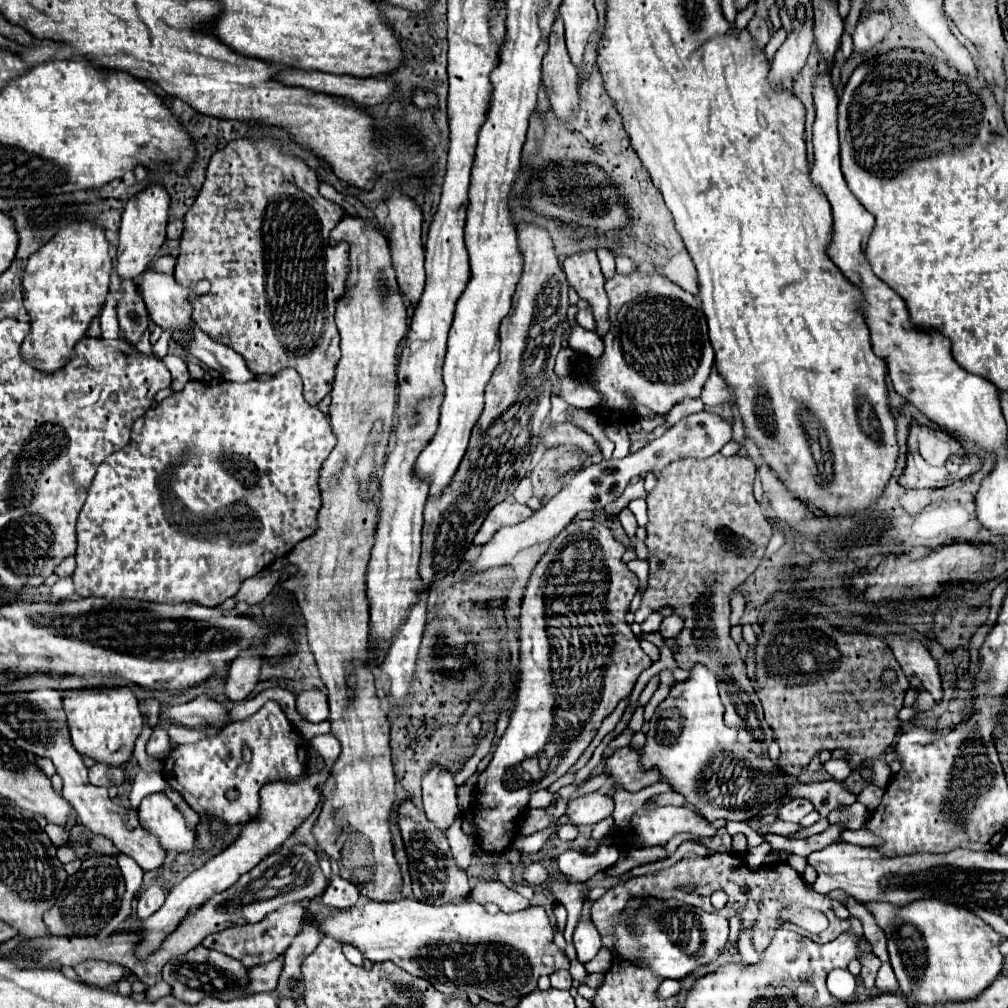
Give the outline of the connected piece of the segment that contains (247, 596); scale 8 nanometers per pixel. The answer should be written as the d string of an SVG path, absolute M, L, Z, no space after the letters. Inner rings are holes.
M265 571L259 573L247 581L243 581L243 587L239 589L239 593L235 595L237 601L245 601L249 605L253 603L261 603L277 585L279 581L279 573L277 571Z

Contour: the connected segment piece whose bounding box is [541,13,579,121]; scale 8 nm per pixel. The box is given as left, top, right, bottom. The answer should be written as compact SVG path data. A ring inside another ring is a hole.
M557 13L555 23L551 27L549 51L543 57L543 73L541 73L543 87L551 101L551 109L561 121L571 117L571 111L577 107L577 99L579 99L577 67L573 65L569 51L565 47L563 31L565 31L563 19Z

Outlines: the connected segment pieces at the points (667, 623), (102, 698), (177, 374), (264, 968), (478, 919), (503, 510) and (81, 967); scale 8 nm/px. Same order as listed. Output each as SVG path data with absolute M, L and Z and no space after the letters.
M671 615L663 619L659 633L661 633L663 639L673 639L673 637L677 637L677 633L679 633L683 627L684 620L678 615Z
M129 687L65 691L63 707L67 713L73 747L81 755L91 757L95 763L103 763L111 767L121 767L131 759L135 741L143 729L143 715Z
M167 355L167 357L163 359L163 363L165 363L165 367L169 369L169 373L171 373L171 377L173 377L173 381L171 381L171 389L173 389L173 391L181 391L181 389L191 381L185 361L179 359L179 357Z
M279 957L277 961L271 961L267 965L259 965L259 967L253 967L249 969L249 987L251 987L251 993L261 993L261 991L267 991L271 993L273 987L277 985L277 979L281 975L281 967L283 967L283 957Z
M397 899L397 901L365 901L357 903L351 909L337 909L323 903L303 905L307 909L307 917L325 937L333 937L341 945L353 945L363 953L371 963L393 961L407 973L415 977L427 979L437 991L453 995L465 991L475 993L491 1003L511 1003L529 995L537 989L537 979L541 975L551 975L557 969L569 969L569 959L561 949L553 943L553 927L549 925L547 913L543 907L527 907L517 913L489 915L483 905L469 901L459 905L429 905L419 903L415 899Z
M513 497L505 499L503 503L497 503L491 513L487 515L487 519L483 521L483 527L479 529L479 533L475 535L475 545L485 545L491 541L491 537L505 525L517 525L521 521L525 521L527 517L531 517L533 511L525 505L519 505Z
M83 961L73 969L83 983L97 985L97 987L111 987L129 975L125 967L115 963L103 963L103 961Z

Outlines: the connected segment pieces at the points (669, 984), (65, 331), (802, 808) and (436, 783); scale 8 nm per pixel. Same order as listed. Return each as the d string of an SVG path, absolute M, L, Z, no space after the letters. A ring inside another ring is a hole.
M665 979L665 981L661 983L661 987L659 987L659 997L661 997L661 999L669 999L669 997L673 997L673 995L677 995L677 993L681 993L681 983L679 983L679 981Z
M77 221L63 227L51 243L45 243L31 259L27 261L25 275L23 275L23 301L25 309L31 317L31 333L21 343L21 357L41 373L55 373L63 369L73 357L73 347L79 339L85 337L89 323L93 317L99 315L101 307L105 305L109 293L109 275L113 271L113 259L109 255L109 243L105 239L103 229L95 229L87 221Z
M791 799L791 803L785 803L779 809L779 819L781 821L791 821L791 823L799 823L807 813L813 811L813 805L809 799Z
M441 767L423 775L423 811L441 831L447 831L459 815L457 785L453 775Z

